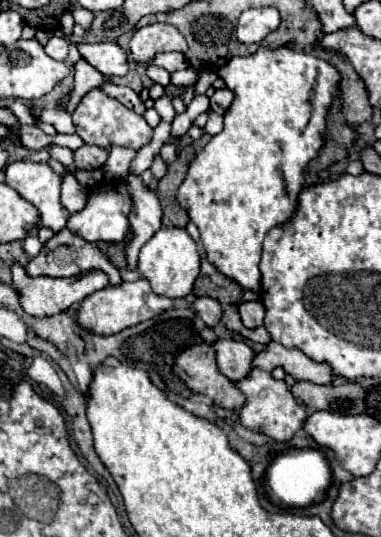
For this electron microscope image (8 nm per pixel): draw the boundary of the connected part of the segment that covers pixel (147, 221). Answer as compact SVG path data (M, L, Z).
M135 173L127 175L127 191L133 197L133 207L127 215L129 227L133 233L133 239L127 245L125 257L129 263L129 269L133 271L137 267L137 255L139 249L161 229L161 205L155 193L143 183L143 179Z

